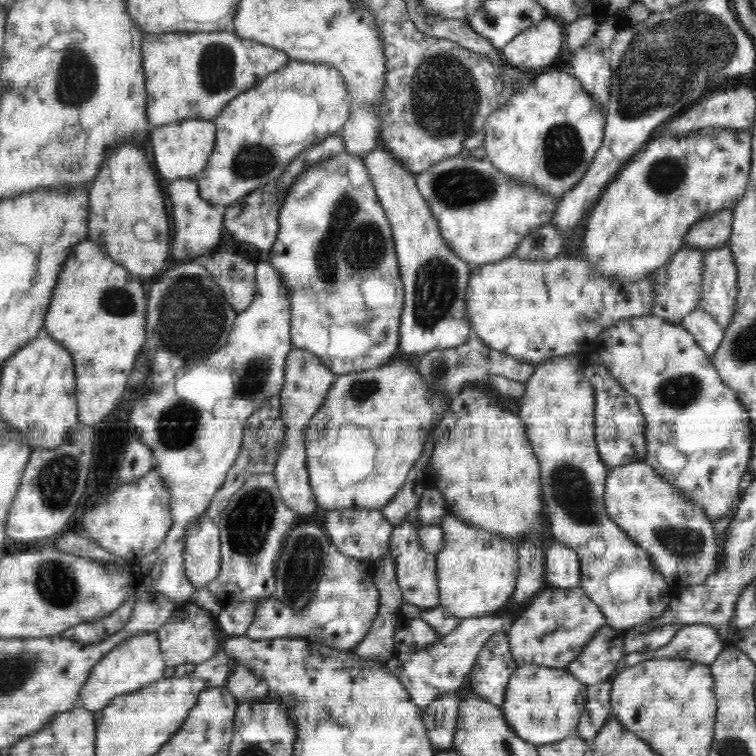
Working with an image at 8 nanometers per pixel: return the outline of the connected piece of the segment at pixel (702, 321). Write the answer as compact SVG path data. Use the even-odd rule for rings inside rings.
M695 309L690 312L680 323L688 332L694 335L696 343L704 349L710 357L722 342L725 329L716 323L704 310Z

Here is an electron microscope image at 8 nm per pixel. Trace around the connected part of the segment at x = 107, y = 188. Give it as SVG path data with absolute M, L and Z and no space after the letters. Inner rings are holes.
M122 143L110 148L99 171L90 184L88 208L88 239L99 244L103 252L116 264L123 266L129 275L136 276L140 282L148 283L156 279L170 263L170 218L166 212L166 198L150 165L146 152L136 143Z

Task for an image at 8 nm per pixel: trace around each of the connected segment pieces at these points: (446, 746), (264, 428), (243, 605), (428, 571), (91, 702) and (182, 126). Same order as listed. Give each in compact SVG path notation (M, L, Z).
M448 693L440 695L423 710L423 725L432 747L437 751L450 750L453 747L454 733L458 728L458 708L458 696Z
M275 395L268 398L262 408L259 408L258 411L246 419L240 454L238 454L238 458L236 458L234 464L230 467L224 484L218 488L218 492L214 494L210 506L207 508L206 513L211 519L216 521L219 518L220 514L224 512L224 508L228 506L232 496L244 486L244 482L250 476L254 476L254 474L272 474L274 472L276 458L278 458L280 446L284 442L284 430L286 430L286 423L280 417L280 412L280 399L278 395Z
M262 599L237 602L222 609L216 617L218 626L228 635L242 636L250 628L256 616L256 606Z
M414 511L396 526L390 536L389 552L396 560L396 578L404 603L416 605L420 610L439 605L438 579L436 574L436 555L426 552L419 543L419 530L416 527L417 513Z
M138 632L124 642L120 642L116 648L112 648L100 662L92 668L84 686L80 688L80 706L96 711L110 704L116 696L134 692L144 688L156 680L164 678L166 663L164 653L160 648L156 632Z
M182 119L164 126L155 127L150 134L154 164L159 176L173 181L179 178L194 178L206 168L216 144L215 121L206 119Z

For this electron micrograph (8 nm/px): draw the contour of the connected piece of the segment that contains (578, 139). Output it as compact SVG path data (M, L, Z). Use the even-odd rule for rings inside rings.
M549 67L535 73L534 80L488 116L484 126L486 158L502 173L534 185L538 191L560 197L568 192L588 170L604 138L606 114L594 97L584 91L580 80L564 70Z

